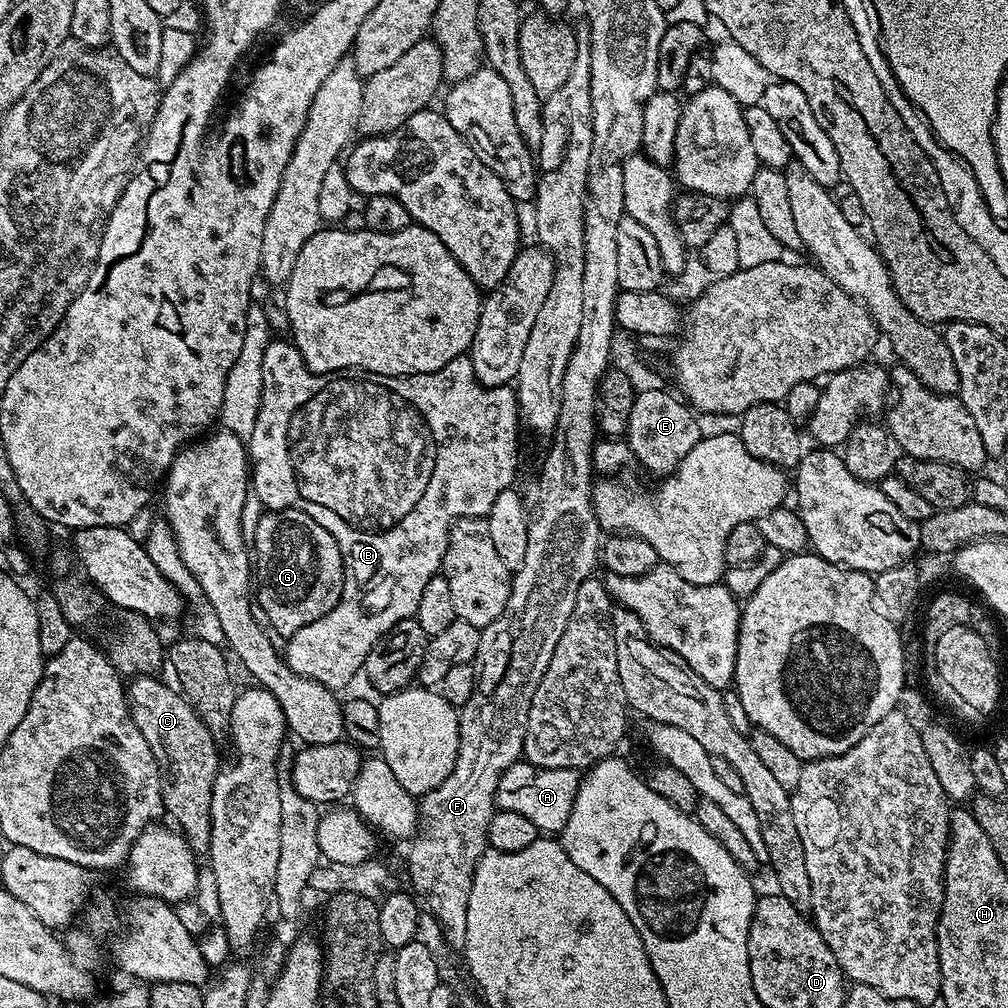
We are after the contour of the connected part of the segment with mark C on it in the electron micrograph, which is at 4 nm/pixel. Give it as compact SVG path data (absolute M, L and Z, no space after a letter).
M155 675L134 676L127 681L128 709L134 718L134 726L142 730L146 742L150 742L150 750L154 750L154 758L160 767L160 789L164 799L165 813L169 817L172 815L173 822L171 823L182 833L193 853L204 854L210 846L210 798L214 790L216 774L222 767L220 752L216 749L218 740L210 734L210 730L202 722L199 714L171 683L170 685L163 684L162 681L156 679L160 678Z

